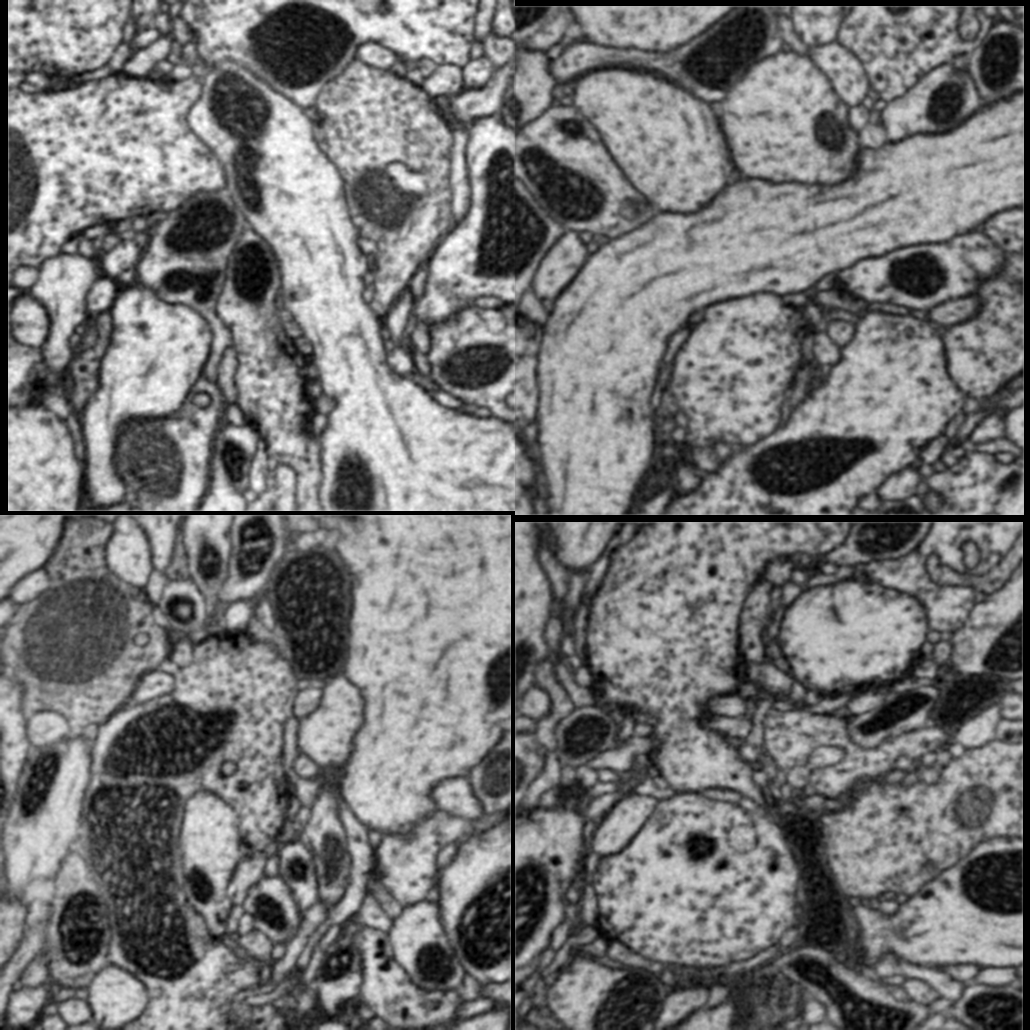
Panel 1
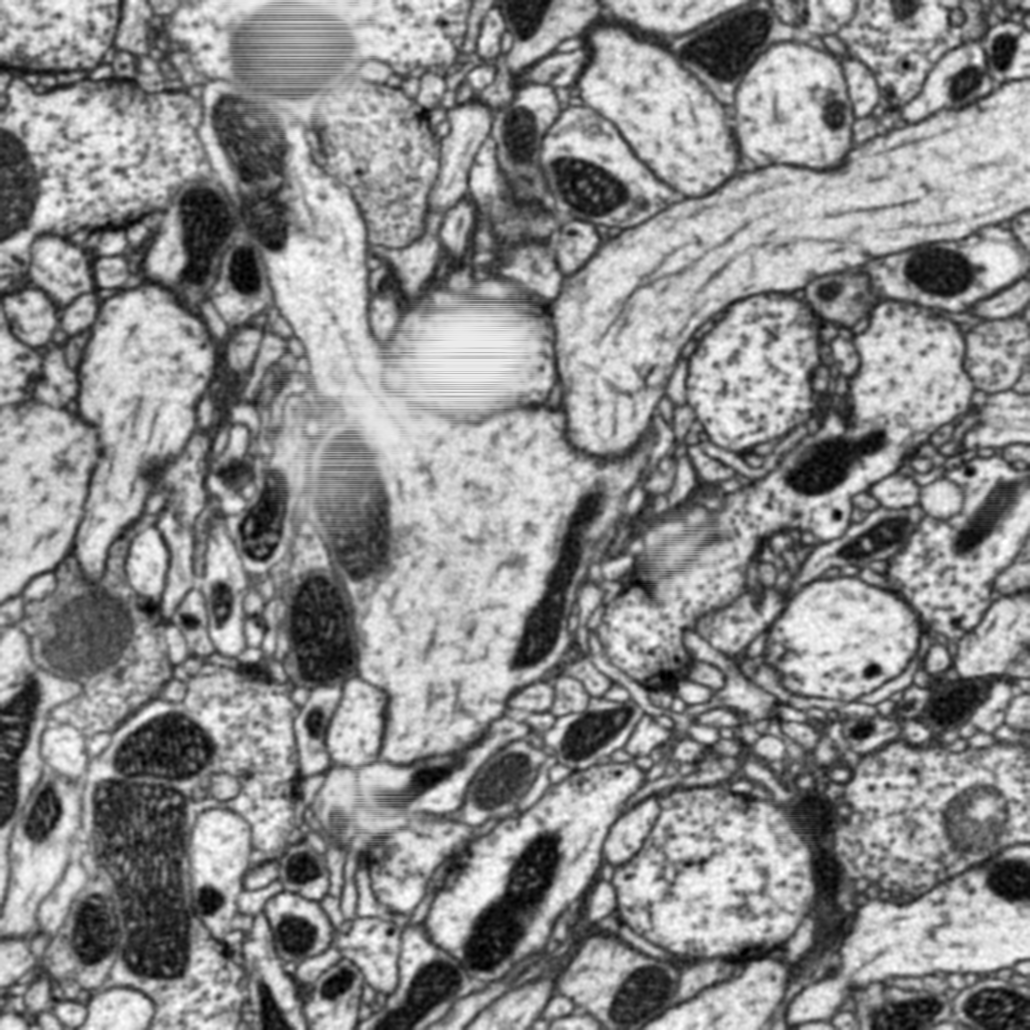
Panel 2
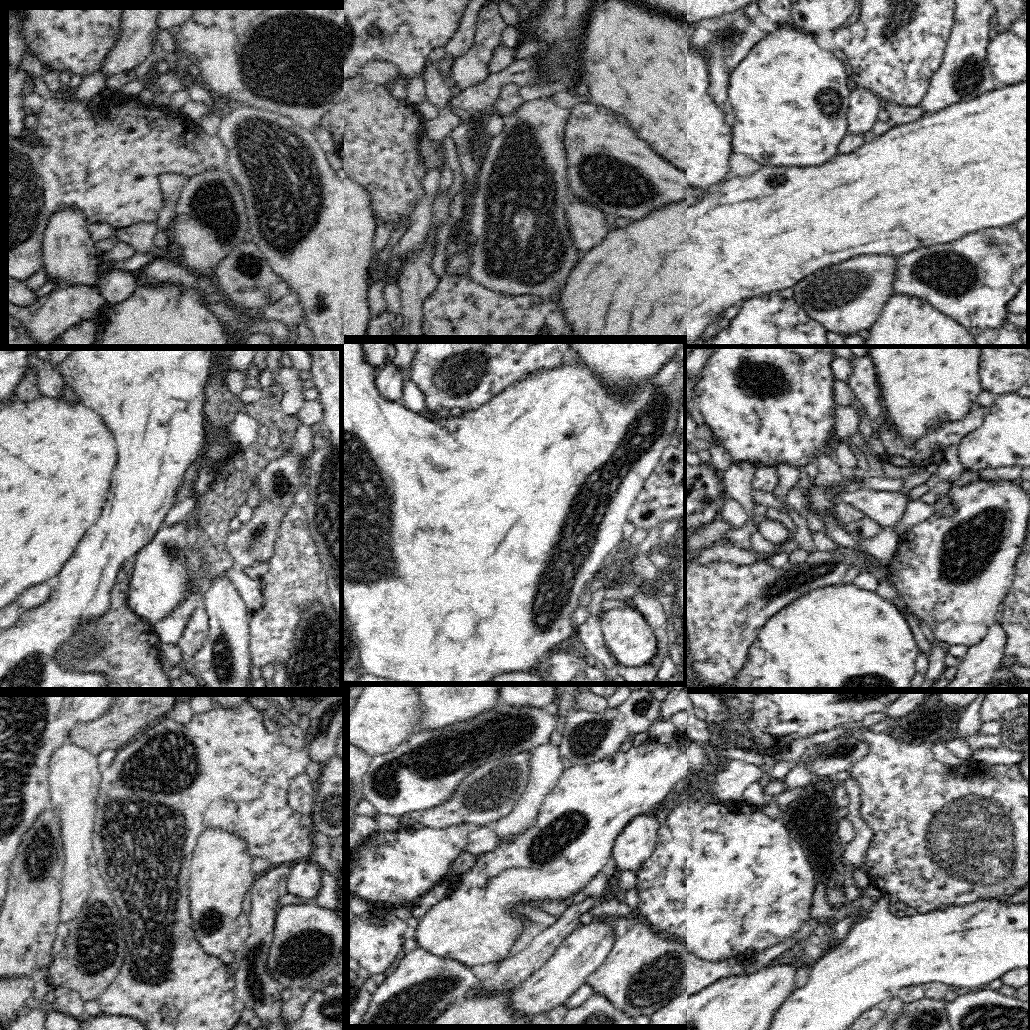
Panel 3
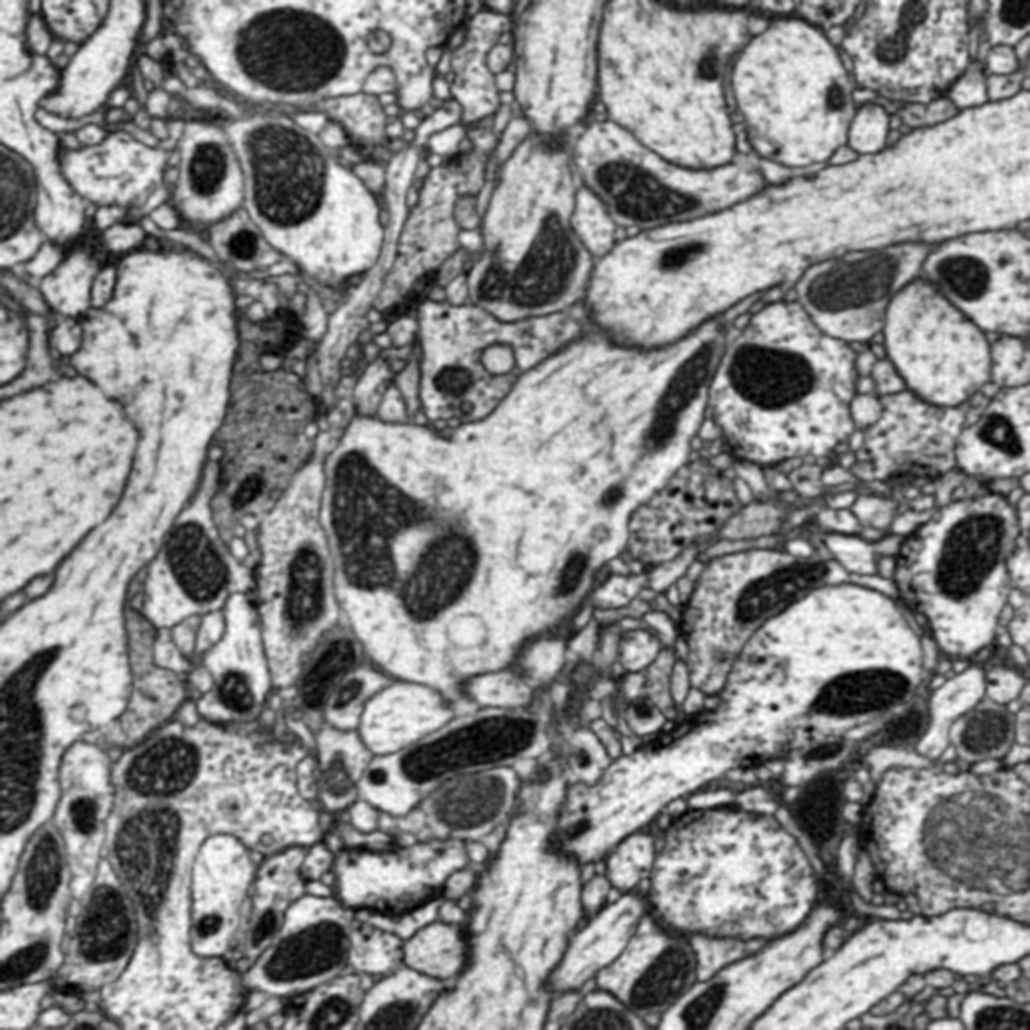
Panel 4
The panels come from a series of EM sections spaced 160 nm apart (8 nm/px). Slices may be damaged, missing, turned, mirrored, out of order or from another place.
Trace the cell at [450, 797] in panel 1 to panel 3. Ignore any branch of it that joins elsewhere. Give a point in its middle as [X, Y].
[420, 775]

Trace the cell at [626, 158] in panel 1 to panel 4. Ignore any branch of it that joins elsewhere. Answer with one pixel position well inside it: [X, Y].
[661, 70]

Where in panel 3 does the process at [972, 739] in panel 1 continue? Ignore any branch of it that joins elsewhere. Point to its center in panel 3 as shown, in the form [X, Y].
[1002, 698]

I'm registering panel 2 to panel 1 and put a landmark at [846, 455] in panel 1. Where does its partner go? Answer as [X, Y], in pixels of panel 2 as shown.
[852, 449]

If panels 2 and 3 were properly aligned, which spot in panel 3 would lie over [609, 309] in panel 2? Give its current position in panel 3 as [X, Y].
[609, 300]

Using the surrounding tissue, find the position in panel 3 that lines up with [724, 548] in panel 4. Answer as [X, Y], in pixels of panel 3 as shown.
[724, 553]

